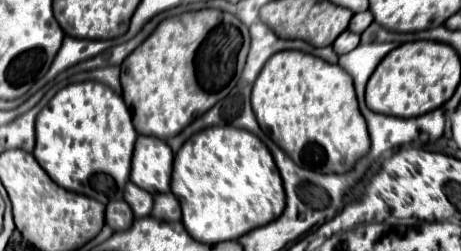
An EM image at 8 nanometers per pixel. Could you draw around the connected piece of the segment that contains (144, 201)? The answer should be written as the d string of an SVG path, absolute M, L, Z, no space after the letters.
M128 183L128 187L124 189L124 201L132 207L134 215L140 219L140 217L146 217L150 215L152 211L152 205L154 205L154 199L148 191L136 187L134 183Z

